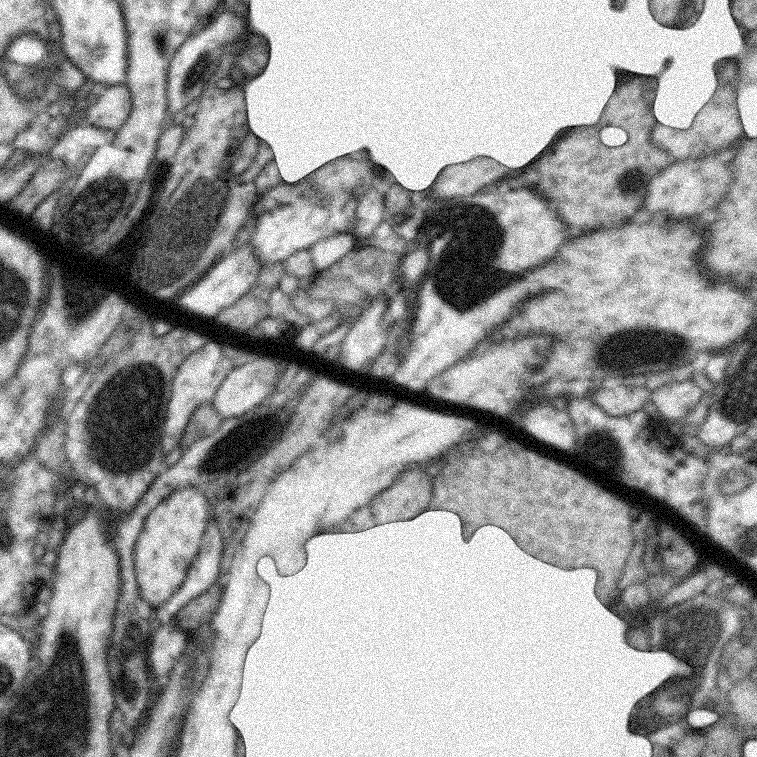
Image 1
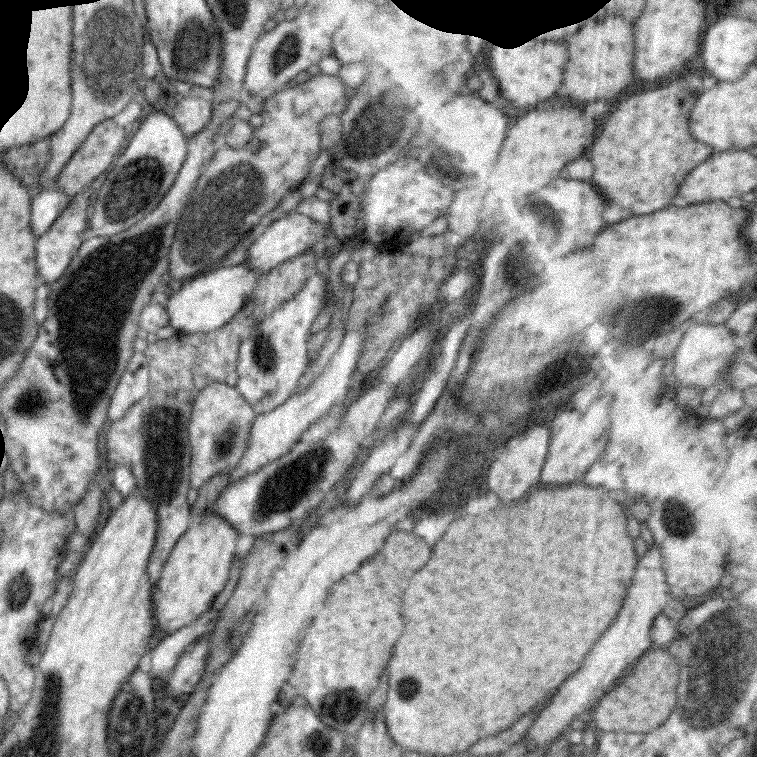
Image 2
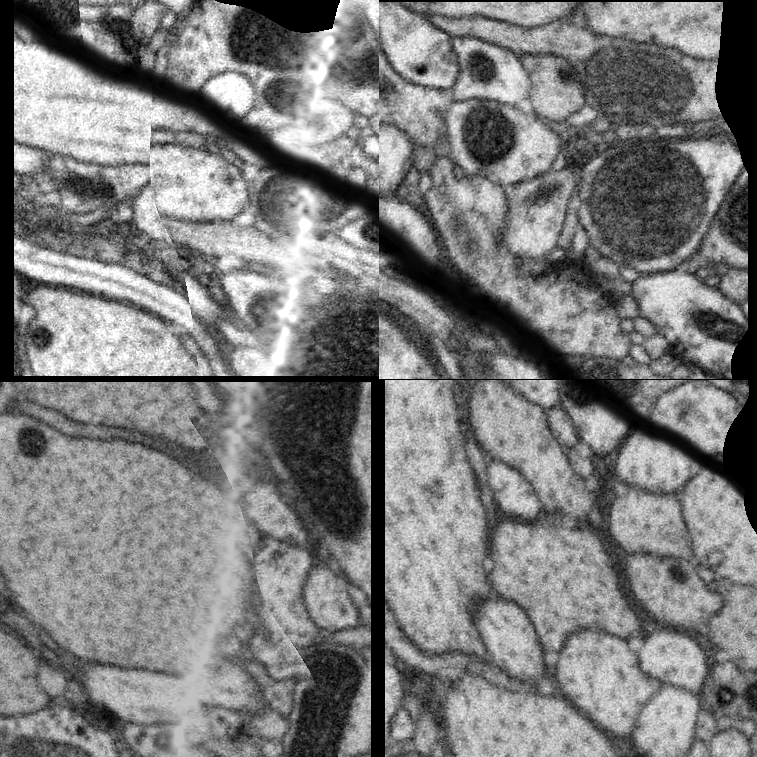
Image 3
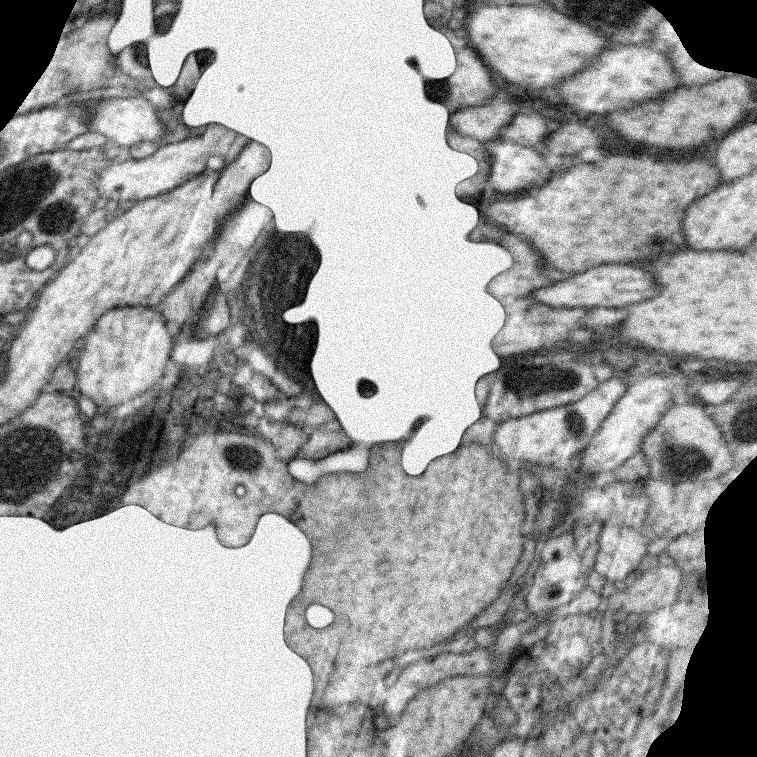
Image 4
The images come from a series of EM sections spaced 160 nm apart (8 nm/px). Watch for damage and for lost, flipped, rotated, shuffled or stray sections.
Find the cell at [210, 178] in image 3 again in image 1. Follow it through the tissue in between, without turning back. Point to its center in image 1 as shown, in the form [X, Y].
[171, 536]

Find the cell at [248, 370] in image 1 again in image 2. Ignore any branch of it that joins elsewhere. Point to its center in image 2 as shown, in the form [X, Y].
[272, 435]

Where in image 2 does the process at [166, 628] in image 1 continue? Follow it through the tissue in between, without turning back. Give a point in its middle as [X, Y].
[182, 682]

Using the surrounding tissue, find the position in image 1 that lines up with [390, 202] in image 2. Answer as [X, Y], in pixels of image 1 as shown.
[315, 193]

